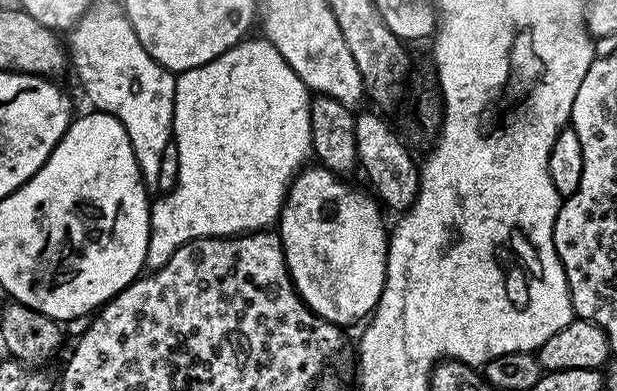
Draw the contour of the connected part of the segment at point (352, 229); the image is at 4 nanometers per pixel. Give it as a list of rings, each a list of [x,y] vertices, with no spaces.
[[[308,164],[292,179],[292,183],[288,186],[288,194],[284,197],[284,207],[280,209],[278,233],[282,240],[284,259],[288,265],[288,275],[292,277],[292,284],[296,287],[297,294],[300,295],[302,301],[312,310],[312,313],[326,319],[327,322],[333,322],[335,326],[341,328],[352,326],[355,322],[361,321],[360,323],[363,323],[371,315],[382,296],[384,278],[388,274],[388,239],[390,234],[387,229],[384,231],[384,218],[380,215],[380,210],[382,211],[381,203],[371,193],[368,194],[363,194],[362,191],[355,190],[348,183],[348,180],[345,180],[341,175],[335,174],[333,170],[328,170],[325,166],[319,164]]]

